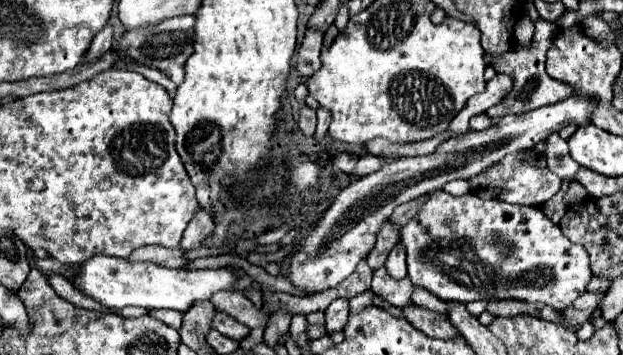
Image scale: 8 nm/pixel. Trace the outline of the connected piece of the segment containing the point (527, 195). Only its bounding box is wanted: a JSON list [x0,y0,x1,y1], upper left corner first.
[468,152,562,206]

